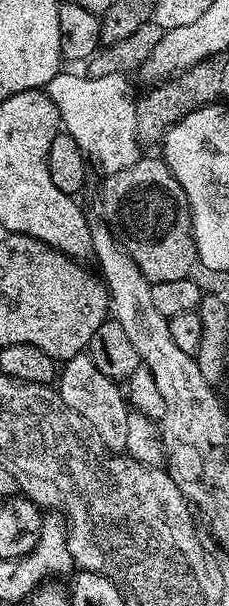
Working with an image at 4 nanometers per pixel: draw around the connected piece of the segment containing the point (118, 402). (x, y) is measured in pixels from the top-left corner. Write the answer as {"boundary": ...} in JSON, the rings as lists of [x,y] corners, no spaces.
{"boundary":[[[89,354],[77,355],[61,364],[60,374],[56,379],[56,390],[58,396],[64,401],[64,405],[68,405],[68,409],[72,409],[76,413],[80,413],[80,417],[84,417],[84,421],[94,431],[98,442],[104,444],[108,451],[115,453],[126,451],[128,445],[128,417],[132,413],[128,406],[128,400],[123,388],[115,380],[104,377],[104,373],[100,373],[100,369],[96,369],[96,365],[90,360]]]}

